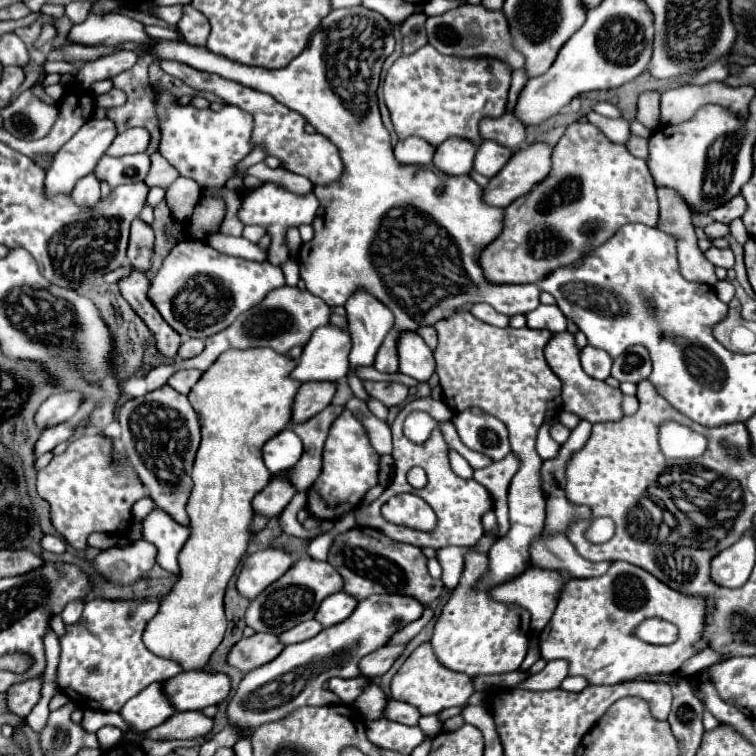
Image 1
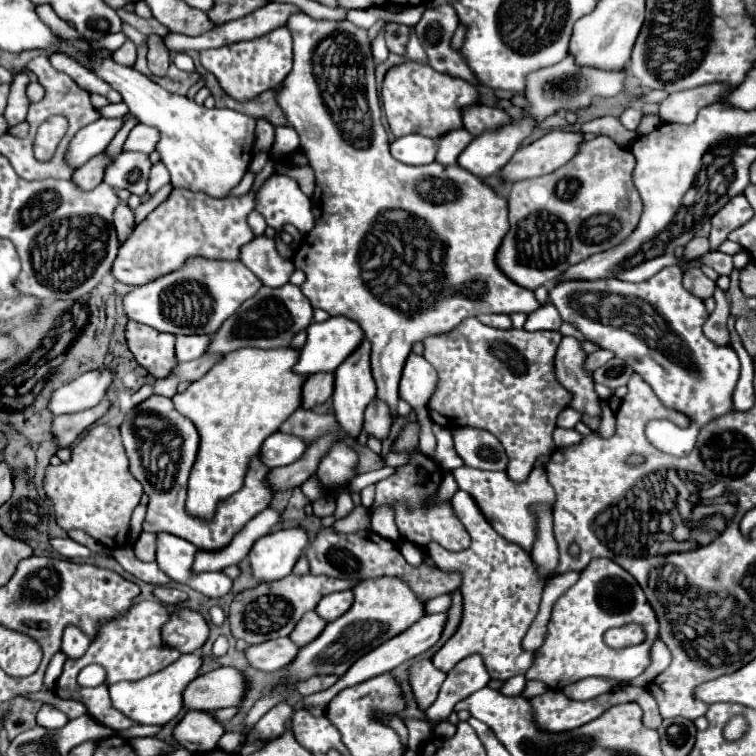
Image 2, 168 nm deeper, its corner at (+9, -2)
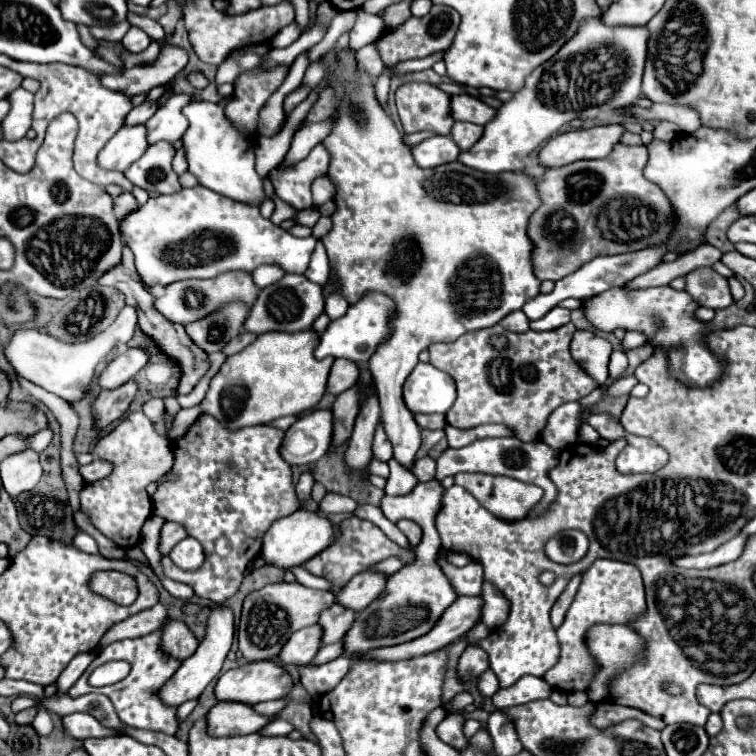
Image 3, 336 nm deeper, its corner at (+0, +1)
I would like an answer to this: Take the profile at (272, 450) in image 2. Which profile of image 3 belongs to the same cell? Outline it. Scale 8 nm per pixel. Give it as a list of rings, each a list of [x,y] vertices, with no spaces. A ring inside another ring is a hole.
[[[313,410],[309,414],[303,414],[287,430],[287,436],[291,436],[297,430],[303,430],[307,436],[311,436],[317,442],[317,446],[315,446],[313,452],[309,452],[305,456],[295,456],[295,454],[283,450],[283,458],[289,464],[313,464],[321,456],[325,456],[329,446],[331,446],[331,440],[333,440],[333,412],[331,410]]]

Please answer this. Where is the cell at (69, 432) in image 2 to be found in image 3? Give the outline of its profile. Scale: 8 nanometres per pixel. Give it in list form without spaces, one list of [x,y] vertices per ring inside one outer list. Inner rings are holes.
[[[125,382],[119,388],[113,390],[101,390],[101,394],[95,400],[95,414],[97,424],[103,428],[115,420],[121,420],[129,412],[129,404],[133,402],[137,394],[137,382]]]

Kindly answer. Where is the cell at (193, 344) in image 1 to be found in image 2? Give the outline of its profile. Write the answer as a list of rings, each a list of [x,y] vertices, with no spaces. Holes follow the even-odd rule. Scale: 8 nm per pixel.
[[[176,337],[176,359],[178,361],[192,361],[198,359],[206,353],[206,345],[208,345],[210,337]]]

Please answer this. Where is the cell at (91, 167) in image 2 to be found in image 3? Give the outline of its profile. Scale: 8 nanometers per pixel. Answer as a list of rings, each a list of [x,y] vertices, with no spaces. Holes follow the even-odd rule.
[[[123,126],[99,152],[99,166],[125,172],[147,150],[147,126]]]

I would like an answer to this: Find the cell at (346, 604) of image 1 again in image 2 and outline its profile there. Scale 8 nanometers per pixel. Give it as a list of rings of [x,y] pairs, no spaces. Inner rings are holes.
[[[340,591],[340,593],[332,593],[322,597],[322,601],[316,605],[316,613],[324,619],[324,621],[334,621],[340,615],[344,615],[352,605],[352,591]]]

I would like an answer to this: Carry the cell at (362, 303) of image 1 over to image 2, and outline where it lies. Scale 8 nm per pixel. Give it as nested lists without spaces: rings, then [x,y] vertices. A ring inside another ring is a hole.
[[[364,337],[364,341],[356,347],[356,351],[352,355],[346,357],[346,361],[334,371],[334,411],[338,421],[342,421],[342,427],[352,435],[358,437],[360,429],[362,429],[362,421],[364,421],[364,409],[366,405],[376,397],[376,385],[370,373],[370,341]]]

